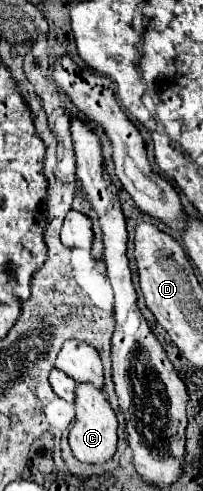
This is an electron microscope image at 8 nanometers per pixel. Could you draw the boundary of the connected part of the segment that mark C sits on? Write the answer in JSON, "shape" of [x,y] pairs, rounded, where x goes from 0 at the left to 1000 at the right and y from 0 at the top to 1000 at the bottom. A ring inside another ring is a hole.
{"shape":[[[384,780],[365,829],[374,829],[374,857],[335,886],[365,931],[404,943],[473,943],[473,947],[522,943],[571,919],[571,874],[581,874],[581,853],[522,813],[522,800],[443,780]]]}

